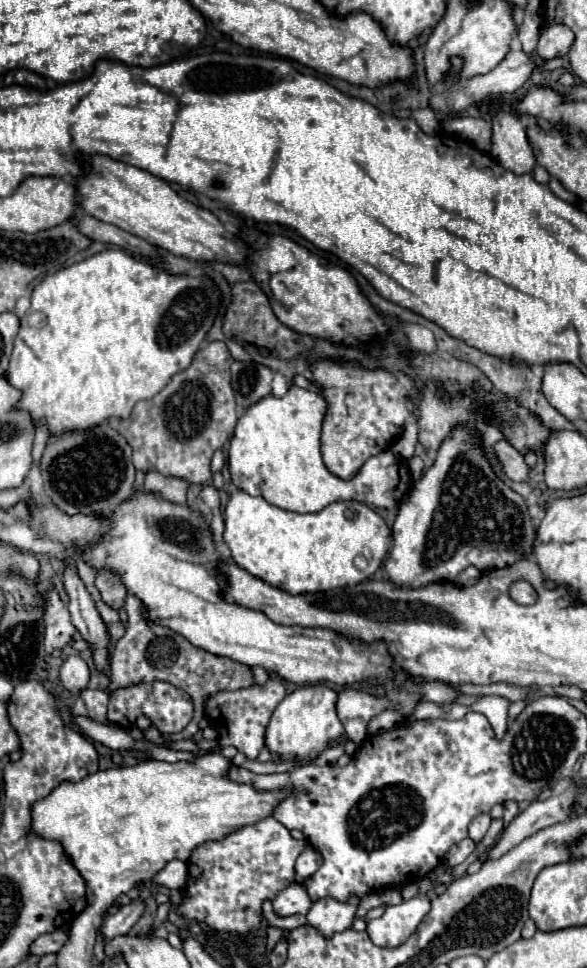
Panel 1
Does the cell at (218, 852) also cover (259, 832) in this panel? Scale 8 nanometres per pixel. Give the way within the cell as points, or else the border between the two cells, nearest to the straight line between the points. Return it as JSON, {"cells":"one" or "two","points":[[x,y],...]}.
{"cells":"one","points":[[239,849]]}

